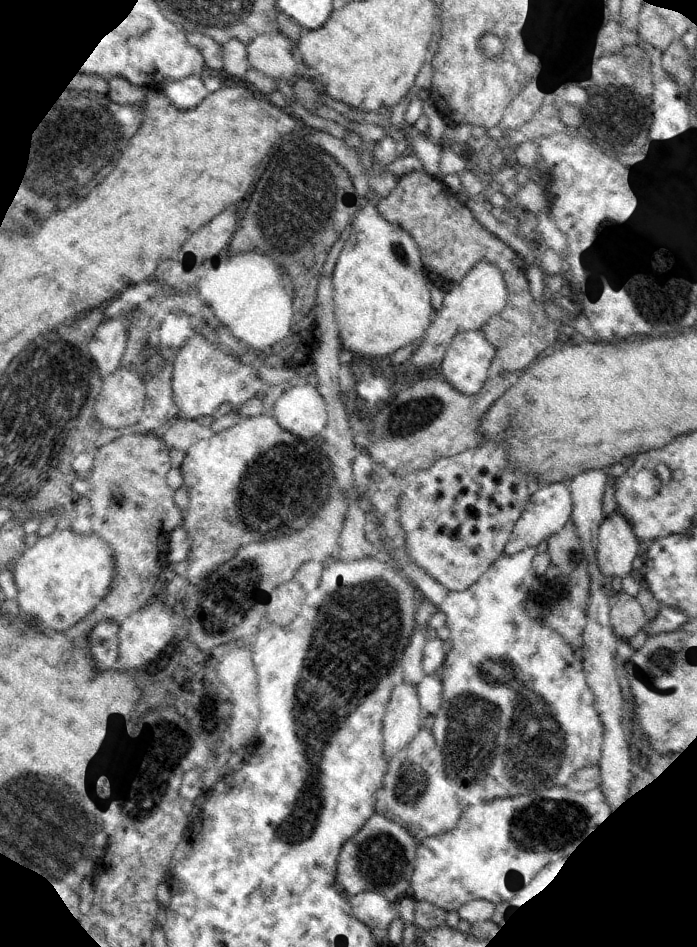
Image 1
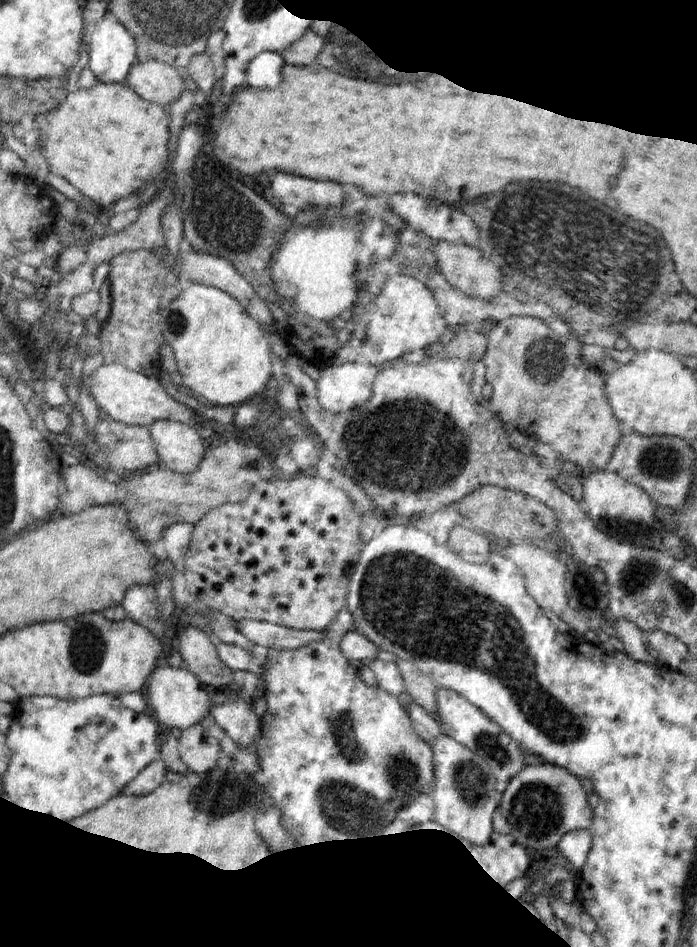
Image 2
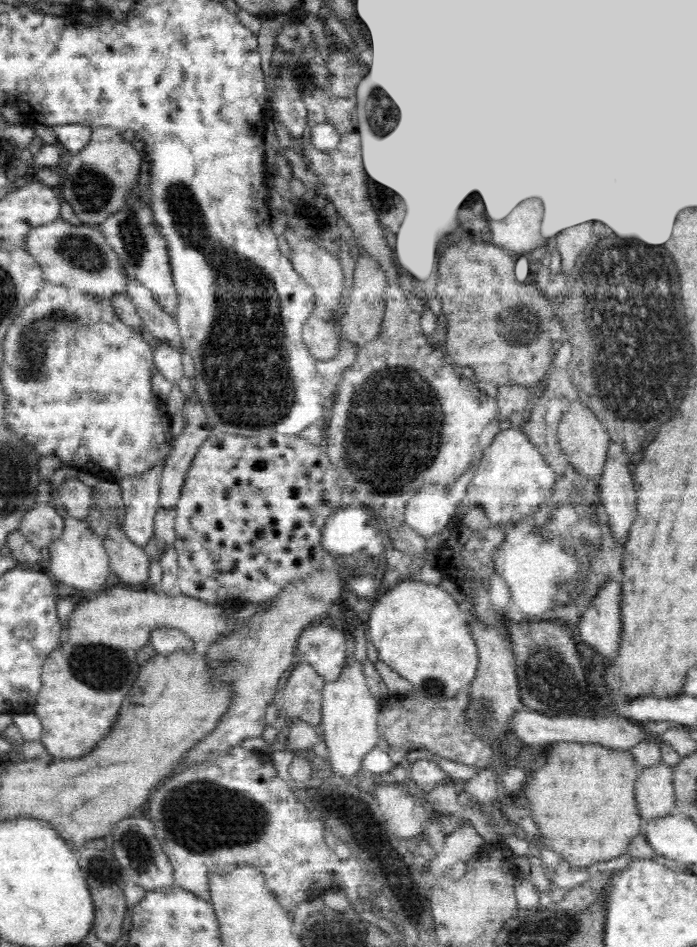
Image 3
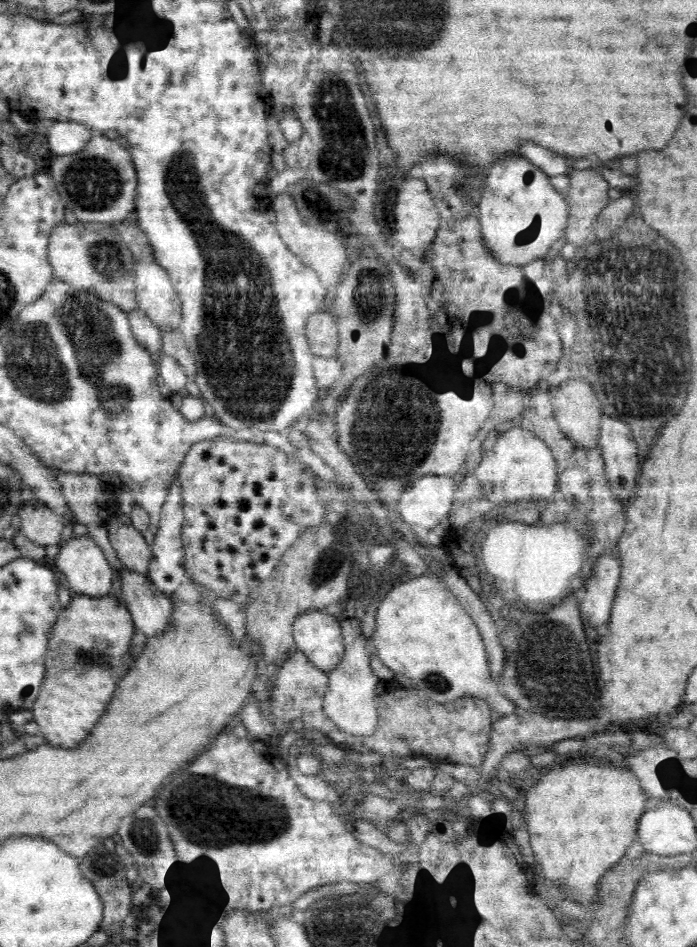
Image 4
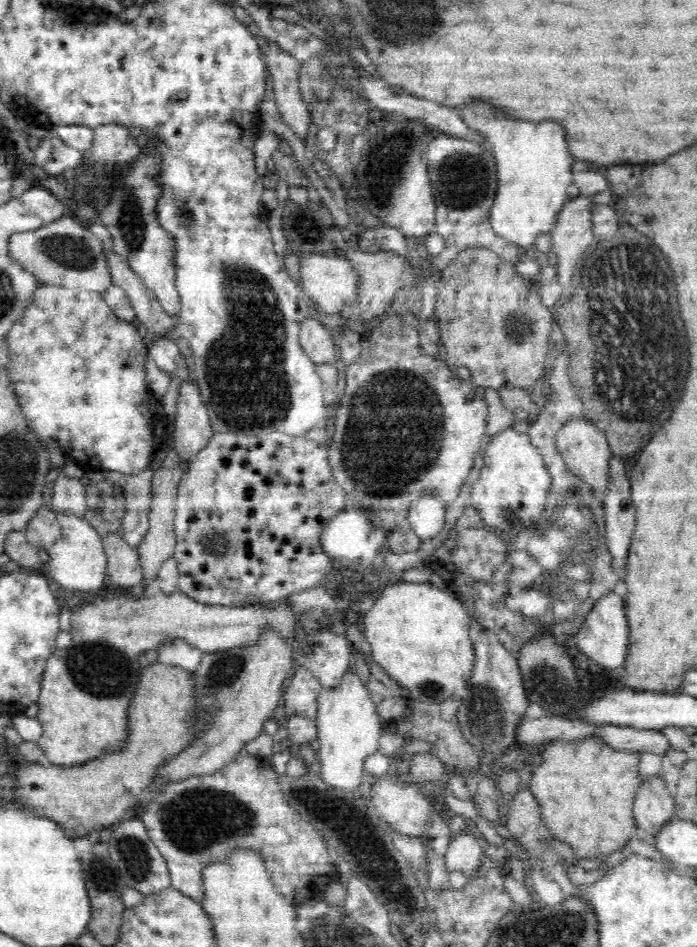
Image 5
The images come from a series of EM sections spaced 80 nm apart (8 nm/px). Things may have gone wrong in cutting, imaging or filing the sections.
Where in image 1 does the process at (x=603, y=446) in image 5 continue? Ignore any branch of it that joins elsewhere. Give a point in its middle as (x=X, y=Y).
(x=120, y=402)

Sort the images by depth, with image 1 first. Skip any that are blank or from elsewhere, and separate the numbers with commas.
1, 4, 2, 3, 5

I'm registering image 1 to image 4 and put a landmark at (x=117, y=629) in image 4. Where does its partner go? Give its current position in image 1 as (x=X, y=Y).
(x=627, y=486)

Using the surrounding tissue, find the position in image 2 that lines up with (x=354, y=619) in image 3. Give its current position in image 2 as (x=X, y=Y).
(x=212, y=421)

